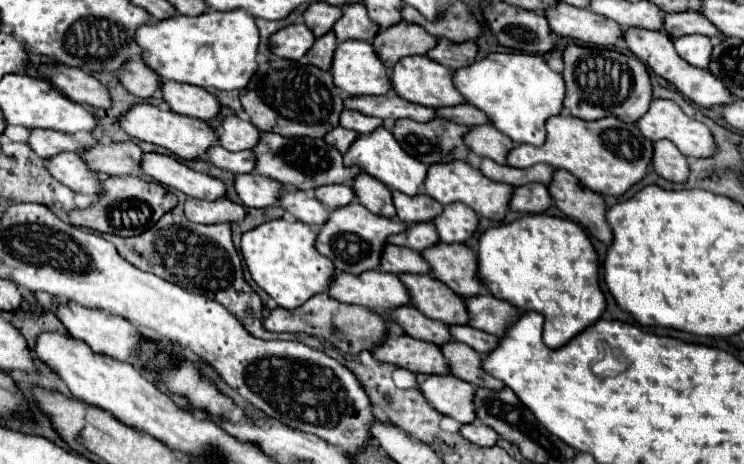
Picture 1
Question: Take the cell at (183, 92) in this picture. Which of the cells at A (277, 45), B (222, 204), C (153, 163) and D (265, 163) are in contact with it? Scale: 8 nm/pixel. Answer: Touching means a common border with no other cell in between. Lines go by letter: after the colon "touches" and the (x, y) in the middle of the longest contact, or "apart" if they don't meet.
A: apart
B: apart
C: apart
D: apart

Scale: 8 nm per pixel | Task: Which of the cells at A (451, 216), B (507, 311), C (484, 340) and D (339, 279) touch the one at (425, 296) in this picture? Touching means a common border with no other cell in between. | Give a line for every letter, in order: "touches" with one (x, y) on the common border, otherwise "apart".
A: apart
B: touches (466, 310)
C: touches (458, 323)
D: touches (404, 287)

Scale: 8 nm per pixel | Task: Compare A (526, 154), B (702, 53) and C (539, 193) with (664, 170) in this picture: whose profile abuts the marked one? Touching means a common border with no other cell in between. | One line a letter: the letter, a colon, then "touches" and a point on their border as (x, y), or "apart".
A: touches (652, 156)
B: apart
C: apart

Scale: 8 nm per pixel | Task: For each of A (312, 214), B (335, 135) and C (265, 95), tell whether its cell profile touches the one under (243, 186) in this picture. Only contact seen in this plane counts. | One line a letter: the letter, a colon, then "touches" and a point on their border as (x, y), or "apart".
A: touches (278, 195)
B: apart
C: apart

